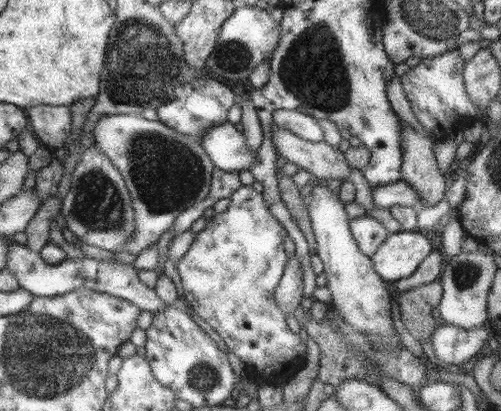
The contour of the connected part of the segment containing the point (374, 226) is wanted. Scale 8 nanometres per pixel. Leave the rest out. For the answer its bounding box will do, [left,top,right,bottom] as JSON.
[349,215,389,257]

